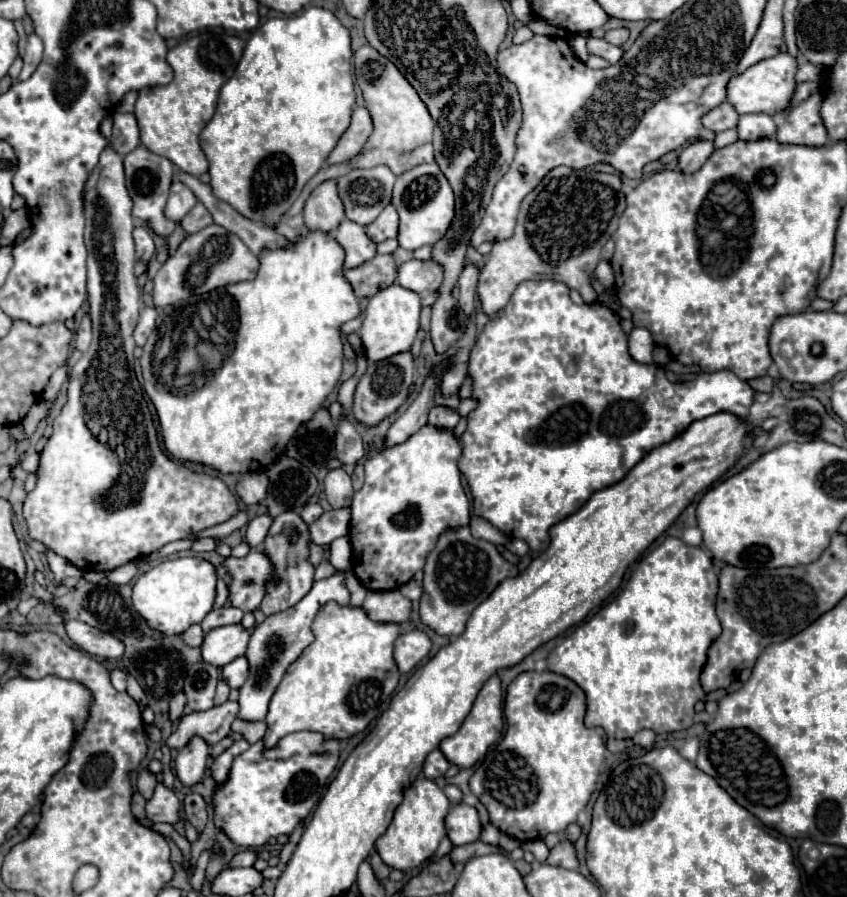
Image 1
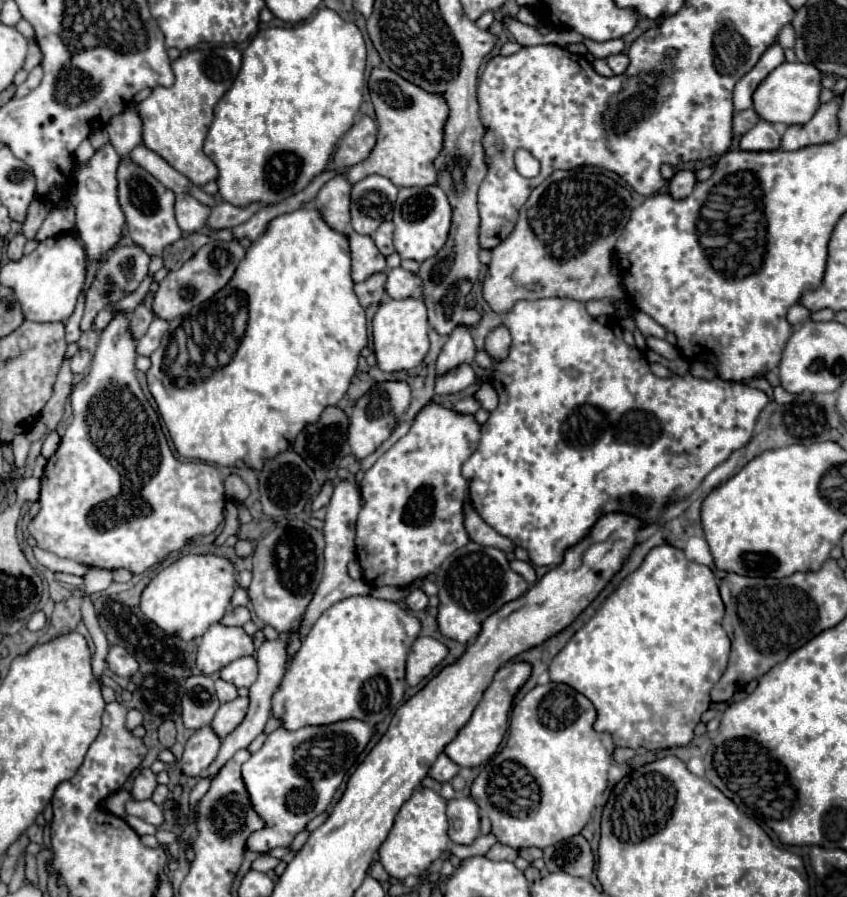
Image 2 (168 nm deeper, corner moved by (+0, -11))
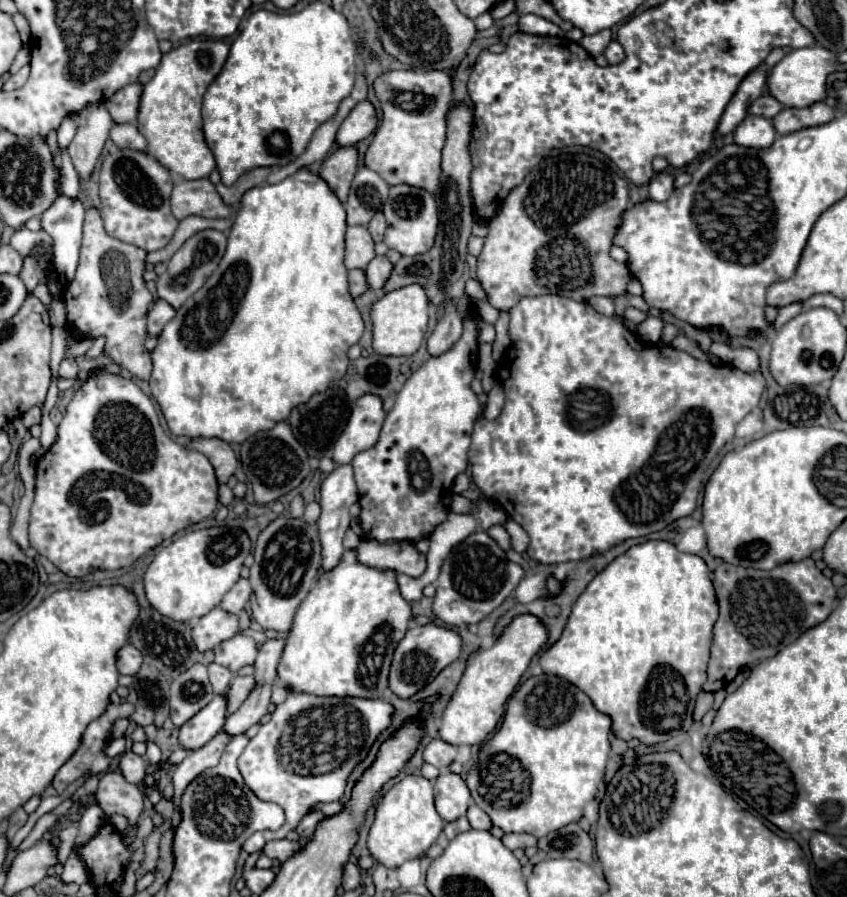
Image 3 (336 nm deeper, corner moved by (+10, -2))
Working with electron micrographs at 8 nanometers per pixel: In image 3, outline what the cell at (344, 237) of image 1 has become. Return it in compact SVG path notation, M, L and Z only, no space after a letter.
M348 227L346 231L346 269L366 269L374 259L374 241L366 227Z

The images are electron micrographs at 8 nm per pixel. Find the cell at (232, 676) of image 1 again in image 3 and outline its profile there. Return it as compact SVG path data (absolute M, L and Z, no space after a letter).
M238 633L234 639L224 641L222 645L218 645L214 649L214 653L216 653L214 661L218 665L222 665L222 667L226 667L226 669L236 673L240 667L254 663L258 647L256 647L252 637L246 637L242 633Z

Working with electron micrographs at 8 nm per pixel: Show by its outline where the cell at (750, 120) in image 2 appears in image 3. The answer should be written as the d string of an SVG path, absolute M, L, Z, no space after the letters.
M762 95L762 97L758 97L752 105L750 105L750 109L748 109L748 113L752 113L752 115L762 115L762 117L766 117L766 119L772 119L776 113L780 113L784 107L774 99L774 97L770 97L770 95Z

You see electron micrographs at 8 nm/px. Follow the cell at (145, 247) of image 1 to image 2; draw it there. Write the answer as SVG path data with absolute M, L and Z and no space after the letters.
M120 246L120 248L114 248L106 260L100 262L100 268L86 292L86 310L84 310L84 316L82 316L82 322L80 322L80 330L90 330L92 326L92 320L96 318L96 314L116 302L120 302L124 296L132 294L140 282L144 280L144 276L148 274L148 264L150 264L150 256L144 254L144 250L140 250L138 246Z

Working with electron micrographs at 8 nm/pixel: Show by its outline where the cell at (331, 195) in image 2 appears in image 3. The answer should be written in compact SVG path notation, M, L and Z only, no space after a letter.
M340 147L340 151L324 159L318 175L326 181L330 191L336 193L340 203L346 203L356 169L358 169L358 155L354 147Z

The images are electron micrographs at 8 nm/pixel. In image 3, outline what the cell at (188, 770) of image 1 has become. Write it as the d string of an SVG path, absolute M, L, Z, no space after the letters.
M216 695L202 711L198 711L186 725L180 727L178 741L184 749L200 749L206 745L226 721L226 701L224 695Z

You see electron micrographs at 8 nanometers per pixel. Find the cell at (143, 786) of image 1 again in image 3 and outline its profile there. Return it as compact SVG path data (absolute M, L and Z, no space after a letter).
M128 751L122 755L120 759L120 769L122 769L122 775L128 783L142 783L144 781L144 775L146 775L146 767L144 767L144 759L138 757L136 753Z

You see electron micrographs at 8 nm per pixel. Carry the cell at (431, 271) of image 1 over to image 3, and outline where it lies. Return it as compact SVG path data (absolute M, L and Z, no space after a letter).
M374 257L370 265L366 267L366 279L368 279L370 289L374 289L376 293L382 291L392 271L394 271L394 265L388 261L388 257Z

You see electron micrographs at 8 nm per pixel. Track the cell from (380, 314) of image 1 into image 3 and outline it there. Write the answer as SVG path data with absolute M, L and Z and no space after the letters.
M406 285L402 289L394 289L384 293L378 301L372 303L372 349L378 355L394 355L394 357L410 357L418 351L424 341L428 329L428 297L420 285Z

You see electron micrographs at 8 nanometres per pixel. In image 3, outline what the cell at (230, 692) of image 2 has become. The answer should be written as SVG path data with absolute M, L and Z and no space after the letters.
M210 663L208 665L208 673L210 673L210 683L212 683L212 689L214 689L216 695L222 693L230 685L232 671L228 671L226 667L222 667L218 663Z

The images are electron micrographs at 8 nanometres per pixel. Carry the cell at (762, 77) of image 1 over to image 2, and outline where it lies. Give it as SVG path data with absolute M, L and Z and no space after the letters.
M784 62L780 64L768 78L758 86L754 94L754 110L768 122L784 122L784 124L806 124L816 110L820 108L820 92L822 92L824 74L812 66L802 62Z

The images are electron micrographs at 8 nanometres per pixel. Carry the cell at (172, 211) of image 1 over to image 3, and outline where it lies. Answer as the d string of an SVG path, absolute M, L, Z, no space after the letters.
M208 179L180 181L172 189L172 213L174 217L186 219L190 215L200 217L230 217L232 207L224 205L214 185Z

